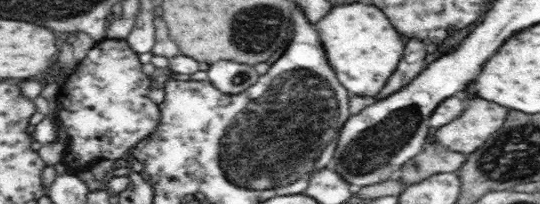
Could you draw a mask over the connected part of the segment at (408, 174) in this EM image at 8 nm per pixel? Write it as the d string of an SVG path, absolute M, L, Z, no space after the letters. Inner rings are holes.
M438 142L426 144L425 149L417 157L403 165L396 176L406 183L405 186L408 186L422 182L434 174L456 172L466 160L467 156L454 153Z

